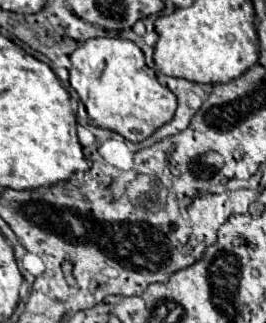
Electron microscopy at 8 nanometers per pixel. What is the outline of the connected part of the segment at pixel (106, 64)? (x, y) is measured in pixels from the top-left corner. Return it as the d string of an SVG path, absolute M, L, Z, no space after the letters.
M91 38L83 46L79 46L69 58L73 64L73 68L69 70L71 86L75 88L81 102L85 104L89 122L93 126L113 130L131 142L143 142L157 128L167 124L167 120L171 120L171 116L175 114L175 108L177 108L175 94L169 88L163 88L155 80L155 74L151 68L147 68L143 52L137 44L129 40L121 40L121 38Z

